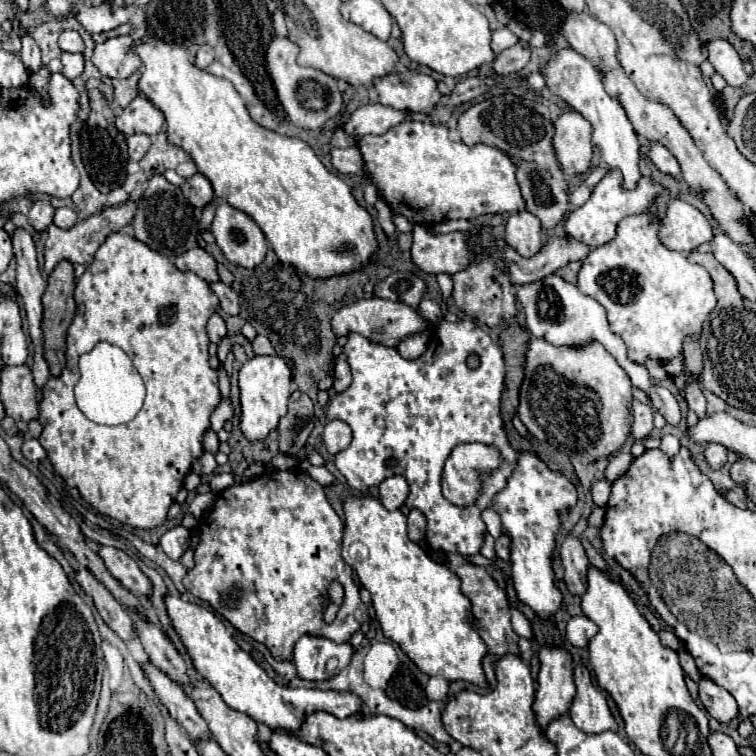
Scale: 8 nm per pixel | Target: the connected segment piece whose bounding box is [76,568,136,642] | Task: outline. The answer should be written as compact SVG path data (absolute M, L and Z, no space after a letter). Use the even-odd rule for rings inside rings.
M86 568L76 572L76 580L80 582L80 586L84 588L84 592L88 596L94 598L94 604L102 616L102 620L124 640L130 642L136 638L134 632L134 622L130 618L130 614L122 608L122 604L118 604L114 600L114 596L106 590L106 586L102 582L98 582Z

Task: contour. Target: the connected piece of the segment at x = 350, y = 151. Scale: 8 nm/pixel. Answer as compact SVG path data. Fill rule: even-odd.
M356 146L352 148L334 148L332 166L342 174L364 174L364 158Z

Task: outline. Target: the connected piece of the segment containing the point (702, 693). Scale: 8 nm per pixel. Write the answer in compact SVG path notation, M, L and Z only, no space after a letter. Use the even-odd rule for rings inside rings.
M706 676L700 678L700 682L698 682L698 698L700 698L702 706L708 710L708 714L722 724L726 724L728 720L738 716L738 704L736 704L734 696L730 692L726 692L726 688L714 684L714 680L710 680Z

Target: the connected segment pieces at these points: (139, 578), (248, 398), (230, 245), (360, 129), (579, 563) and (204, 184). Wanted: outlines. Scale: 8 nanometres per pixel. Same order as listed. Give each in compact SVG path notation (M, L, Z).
M100 546L98 554L104 560L104 564L110 570L110 574L116 580L120 580L126 588L130 588L130 592L134 592L138 596L144 596L144 598L152 596L152 582L138 568L136 560L132 560L130 556L126 556L122 550L110 548L110 546Z
M270 354L270 356L254 356L250 358L238 376L240 386L240 402L242 402L242 422L240 428L248 440L266 438L270 430L274 430L282 416L288 410L290 398L290 382L292 382L294 364L288 358Z
M226 202L218 204L210 232L224 256L242 268L256 268L268 252L266 238L258 224Z
M366 104L352 112L344 122L344 132L352 136L366 136L366 134L386 134L392 126L404 122L410 116L406 110L396 110L384 104Z
M572 534L566 536L564 544L560 546L560 554L562 554L562 564L564 564L564 582L566 588L576 594L582 596L586 592L586 572L588 572L588 556L580 544L578 538L574 538Z
M200 172L190 176L190 178L186 178L186 182L182 184L182 192L190 200L190 204L198 206L198 208L204 208L214 198L210 180L206 176L202 176Z

